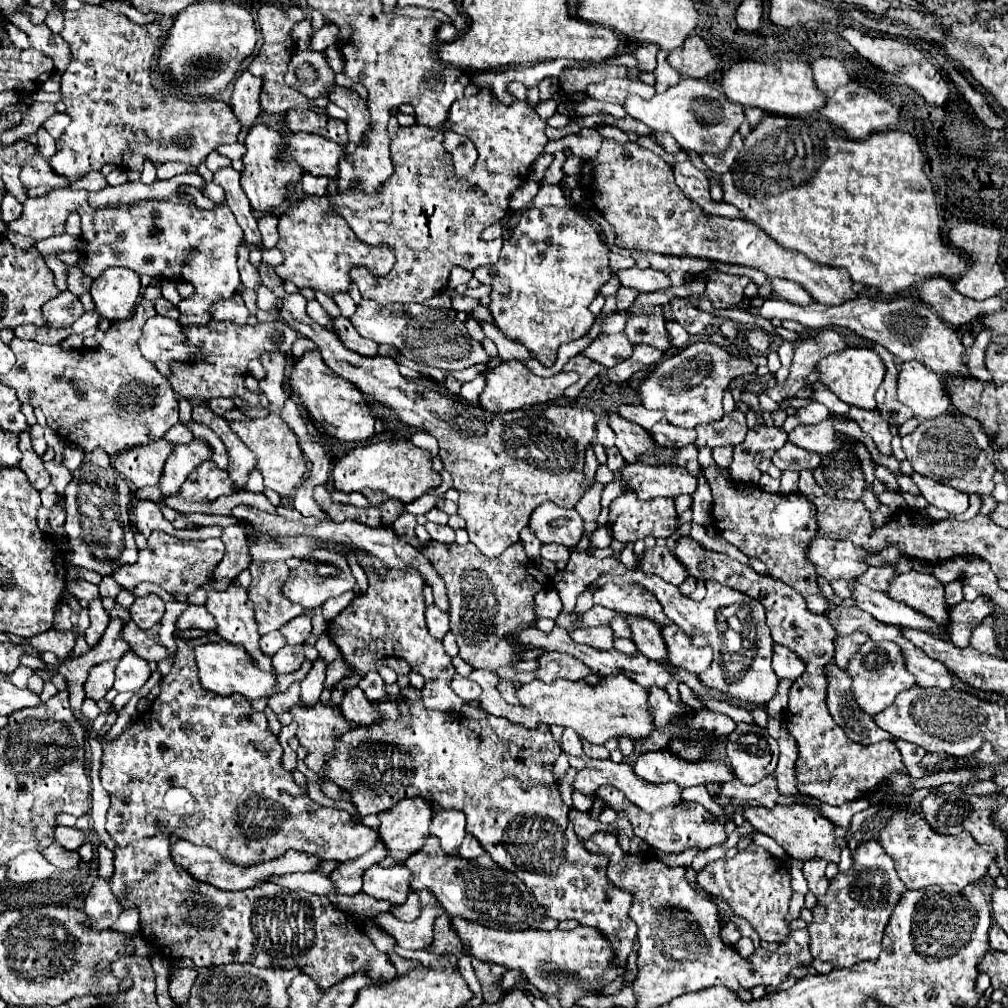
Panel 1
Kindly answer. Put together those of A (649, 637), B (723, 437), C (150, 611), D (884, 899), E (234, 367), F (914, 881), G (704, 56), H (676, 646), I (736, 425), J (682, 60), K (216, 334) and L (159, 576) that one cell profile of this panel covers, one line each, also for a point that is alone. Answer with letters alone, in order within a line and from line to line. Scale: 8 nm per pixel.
A
B I
C
D
E K
F
G J
H
L

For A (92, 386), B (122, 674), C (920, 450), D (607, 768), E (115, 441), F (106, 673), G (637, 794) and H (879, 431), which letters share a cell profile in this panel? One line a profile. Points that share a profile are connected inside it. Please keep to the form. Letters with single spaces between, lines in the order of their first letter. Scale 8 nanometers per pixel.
A E
B
C
D G
F
H

